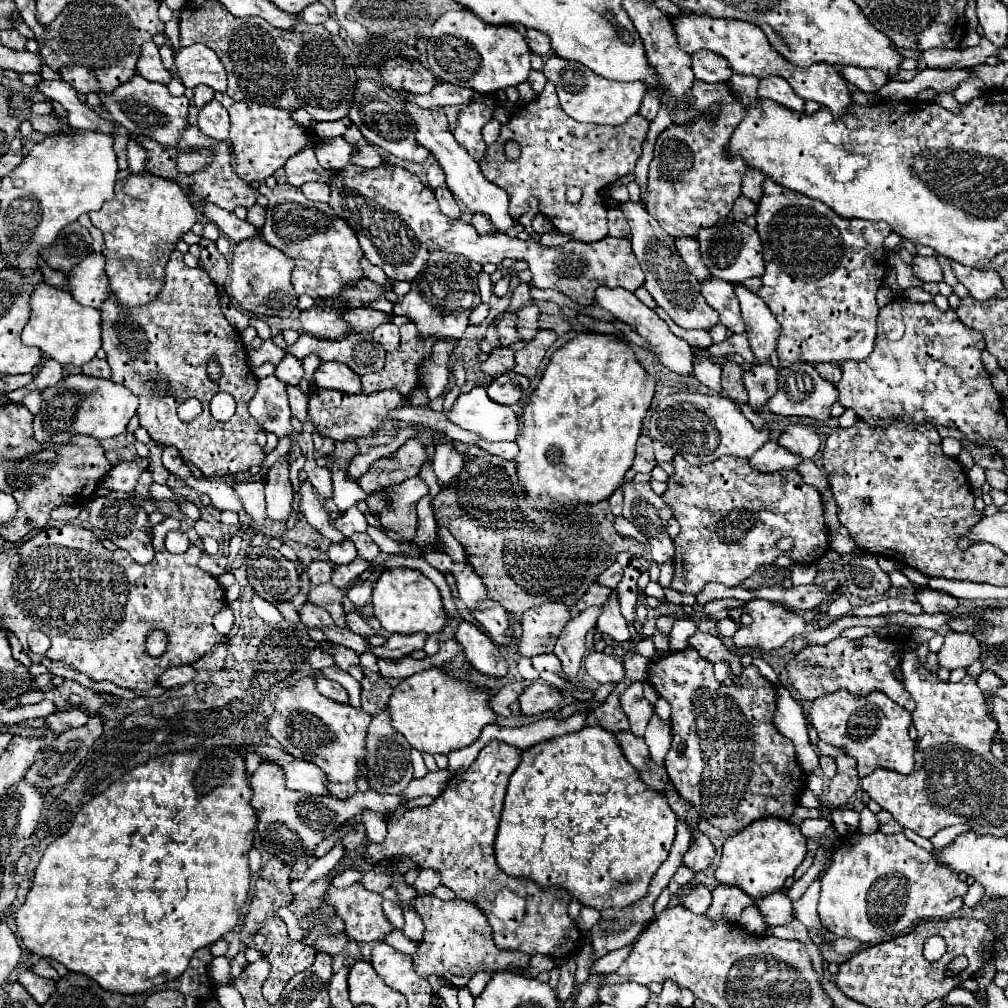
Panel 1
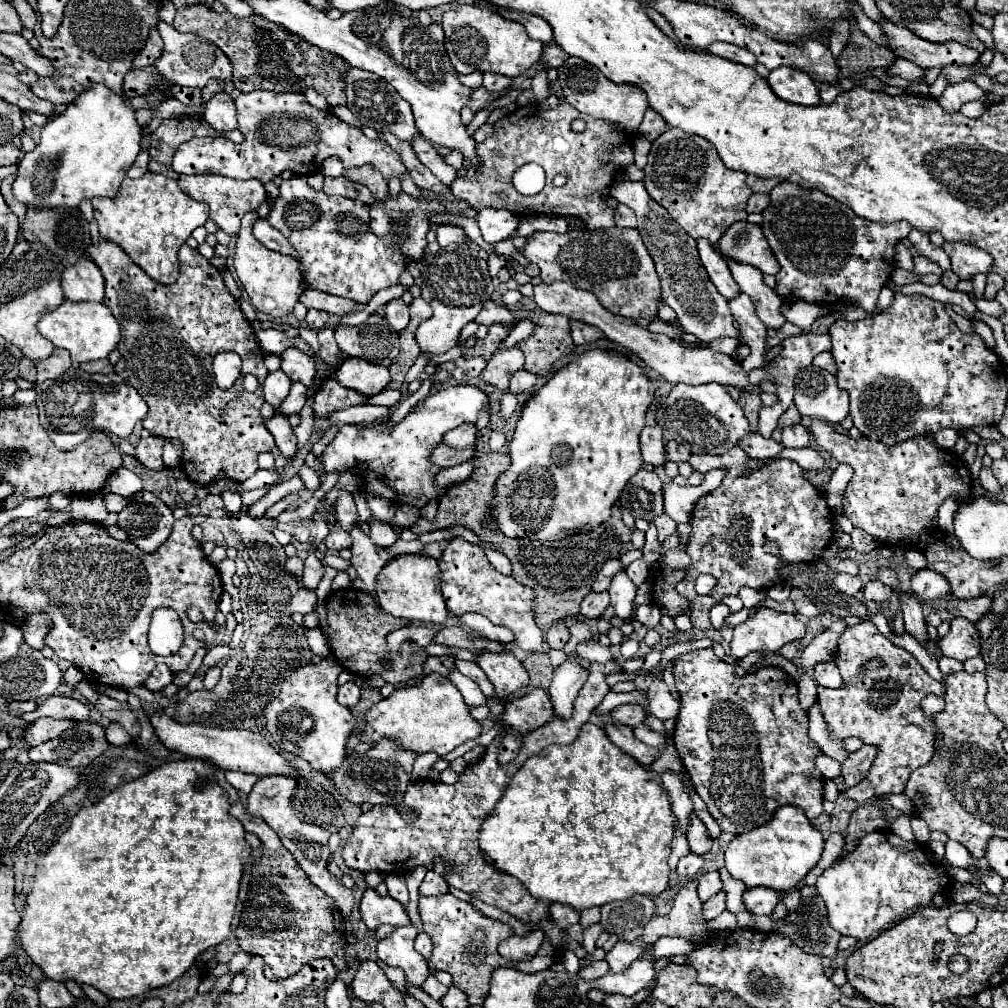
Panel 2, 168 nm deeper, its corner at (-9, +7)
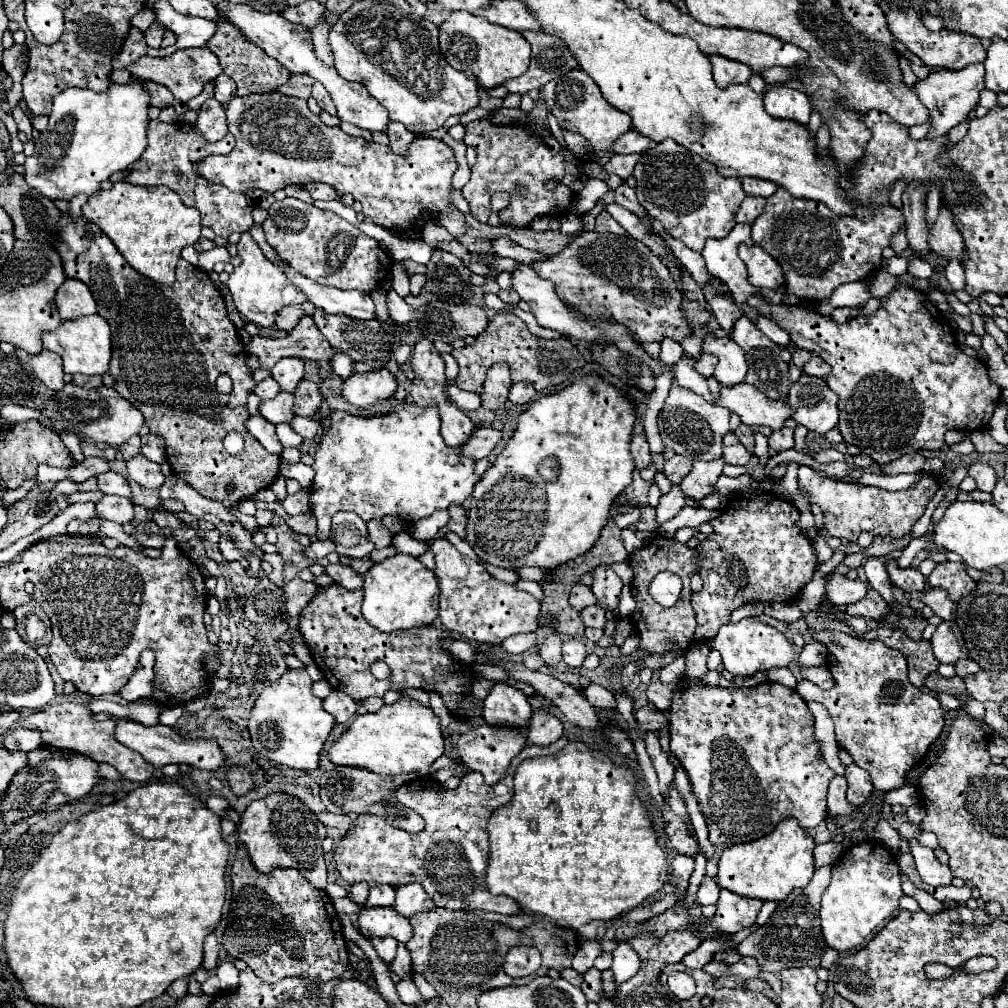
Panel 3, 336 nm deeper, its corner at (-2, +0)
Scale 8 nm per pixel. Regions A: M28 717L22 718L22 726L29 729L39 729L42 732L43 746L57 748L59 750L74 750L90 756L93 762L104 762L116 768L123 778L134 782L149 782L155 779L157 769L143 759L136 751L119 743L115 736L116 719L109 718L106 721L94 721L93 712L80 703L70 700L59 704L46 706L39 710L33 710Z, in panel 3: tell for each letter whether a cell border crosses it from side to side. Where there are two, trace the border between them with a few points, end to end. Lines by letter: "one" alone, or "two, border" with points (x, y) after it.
A: one

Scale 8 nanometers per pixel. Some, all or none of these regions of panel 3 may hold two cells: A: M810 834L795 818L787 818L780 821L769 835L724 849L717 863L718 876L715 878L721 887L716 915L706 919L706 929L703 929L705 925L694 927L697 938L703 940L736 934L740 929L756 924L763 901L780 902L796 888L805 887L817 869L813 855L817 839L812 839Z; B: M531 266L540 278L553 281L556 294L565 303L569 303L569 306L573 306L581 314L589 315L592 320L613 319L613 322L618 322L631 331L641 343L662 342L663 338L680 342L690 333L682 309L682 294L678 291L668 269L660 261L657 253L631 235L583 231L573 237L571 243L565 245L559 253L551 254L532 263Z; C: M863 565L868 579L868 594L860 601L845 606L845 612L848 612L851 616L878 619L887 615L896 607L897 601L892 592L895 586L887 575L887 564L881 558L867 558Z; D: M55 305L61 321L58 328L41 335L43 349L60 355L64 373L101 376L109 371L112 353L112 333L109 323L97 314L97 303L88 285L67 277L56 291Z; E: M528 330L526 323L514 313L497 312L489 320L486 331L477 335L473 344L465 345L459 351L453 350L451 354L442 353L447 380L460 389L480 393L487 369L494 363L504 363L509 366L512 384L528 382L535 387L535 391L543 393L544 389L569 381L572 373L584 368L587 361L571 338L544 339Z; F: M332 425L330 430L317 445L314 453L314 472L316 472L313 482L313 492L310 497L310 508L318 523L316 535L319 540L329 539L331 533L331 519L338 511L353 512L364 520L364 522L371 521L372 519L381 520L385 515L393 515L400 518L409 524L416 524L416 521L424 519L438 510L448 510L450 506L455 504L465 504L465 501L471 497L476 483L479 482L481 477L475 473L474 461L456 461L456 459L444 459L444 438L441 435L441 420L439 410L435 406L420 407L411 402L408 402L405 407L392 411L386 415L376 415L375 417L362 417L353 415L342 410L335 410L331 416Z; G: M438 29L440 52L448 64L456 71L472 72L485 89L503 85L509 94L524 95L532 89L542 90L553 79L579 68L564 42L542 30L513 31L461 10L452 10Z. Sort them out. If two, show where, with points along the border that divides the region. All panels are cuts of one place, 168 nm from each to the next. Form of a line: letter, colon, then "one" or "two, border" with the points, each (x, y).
A: two, border (721, 889), (727, 888), (744, 897), (757, 897), (762, 902)
B: one
C: two, border (869, 588), (875, 590), (893, 607)
D: two, border (96, 314), (85, 314), (63, 320)
E: two, border (451, 353), (458, 367), (455, 383)
F: one
G: two, border (521, 32), (530, 47), (528, 67), (522, 74), (508, 78), (503, 84)

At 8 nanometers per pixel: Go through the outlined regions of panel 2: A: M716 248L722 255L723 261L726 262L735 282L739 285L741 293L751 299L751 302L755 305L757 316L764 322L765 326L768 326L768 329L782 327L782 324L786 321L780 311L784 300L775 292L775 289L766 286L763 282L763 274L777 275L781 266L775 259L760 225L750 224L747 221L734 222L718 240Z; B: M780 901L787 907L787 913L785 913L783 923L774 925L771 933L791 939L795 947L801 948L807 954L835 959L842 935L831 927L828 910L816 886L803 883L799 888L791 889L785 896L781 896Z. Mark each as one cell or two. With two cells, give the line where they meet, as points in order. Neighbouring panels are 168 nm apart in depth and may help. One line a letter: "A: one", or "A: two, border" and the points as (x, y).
A: two, border (722, 255), (724, 254), (738, 261), (751, 263), (763, 273)
B: two, border (799, 888), (798, 905), (794, 910), (787, 911)

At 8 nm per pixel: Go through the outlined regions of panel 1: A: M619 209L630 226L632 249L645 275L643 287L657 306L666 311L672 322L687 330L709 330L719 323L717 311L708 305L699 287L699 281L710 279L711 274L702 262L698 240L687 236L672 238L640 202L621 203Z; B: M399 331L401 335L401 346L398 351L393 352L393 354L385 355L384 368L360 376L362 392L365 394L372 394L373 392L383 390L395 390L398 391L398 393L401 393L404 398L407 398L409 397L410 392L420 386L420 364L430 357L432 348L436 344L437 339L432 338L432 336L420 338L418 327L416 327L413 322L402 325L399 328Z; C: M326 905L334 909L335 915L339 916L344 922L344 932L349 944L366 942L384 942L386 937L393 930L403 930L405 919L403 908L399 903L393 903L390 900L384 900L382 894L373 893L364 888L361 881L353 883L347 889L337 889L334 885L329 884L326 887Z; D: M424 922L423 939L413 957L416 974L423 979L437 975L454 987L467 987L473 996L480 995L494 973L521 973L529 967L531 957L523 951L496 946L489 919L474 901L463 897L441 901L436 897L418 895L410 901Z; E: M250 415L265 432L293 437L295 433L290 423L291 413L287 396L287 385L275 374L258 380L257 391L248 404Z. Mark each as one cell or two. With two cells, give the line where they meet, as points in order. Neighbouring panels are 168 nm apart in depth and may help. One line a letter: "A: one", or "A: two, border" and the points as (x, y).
A: two, border (674, 238), (675, 251), (685, 264), (686, 269), (698, 282)
B: one
C: two, border (384, 900), (381, 903), (382, 913), (394, 929)
D: two, border (493, 973), (479, 970), (467, 981), (466, 986)
E: one

